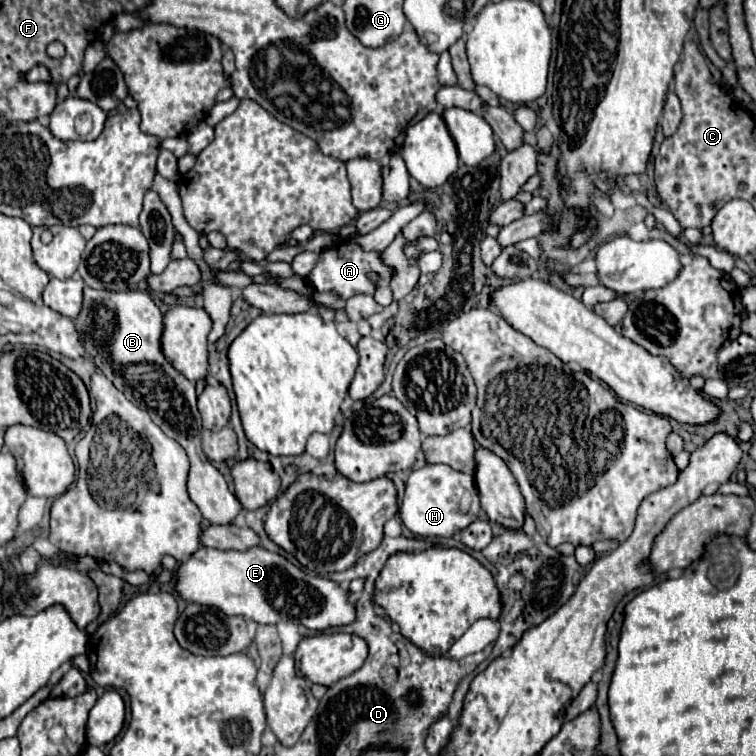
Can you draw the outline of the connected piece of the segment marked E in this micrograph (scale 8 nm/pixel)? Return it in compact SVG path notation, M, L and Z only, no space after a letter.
M200 547L178 567L176 589L186 601L218 607L228 617L240 615L262 625L290 621L312 631L326 631L328 627L342 627L356 621L356 603L350 601L346 589L330 579L302 573L288 559L264 547L248 551Z

